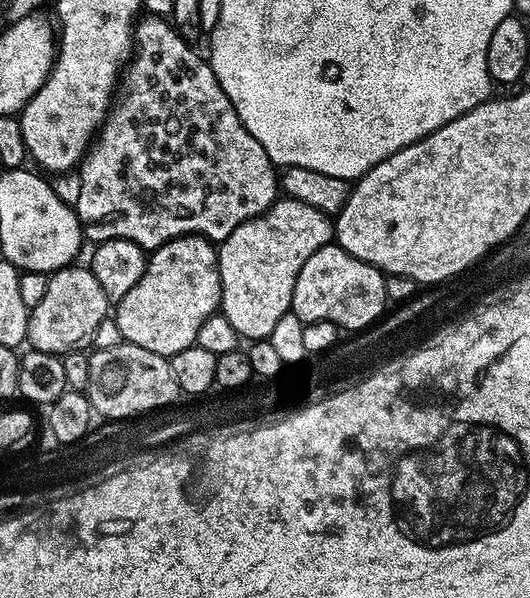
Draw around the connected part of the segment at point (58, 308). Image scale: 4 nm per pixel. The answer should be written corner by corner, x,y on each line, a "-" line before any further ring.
76,267
59,268
51,273
42,302
28,313
27,343
35,351
63,354
79,349
83,345
80,343
91,338
99,323
109,315
110,302
102,286
98,286
98,278
94,278
91,267

